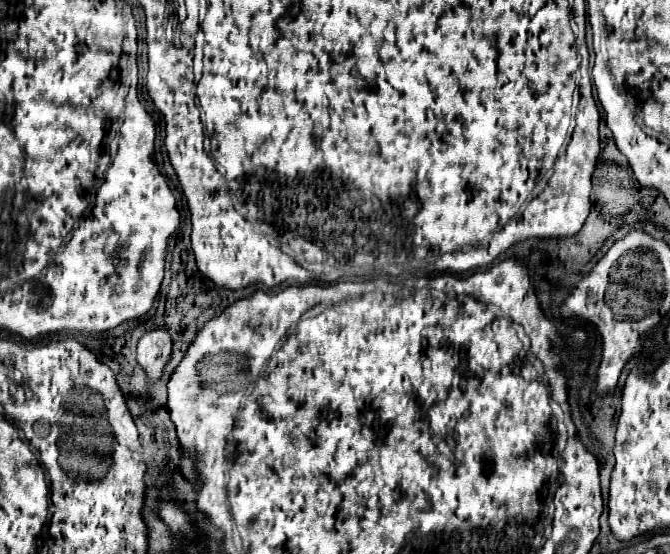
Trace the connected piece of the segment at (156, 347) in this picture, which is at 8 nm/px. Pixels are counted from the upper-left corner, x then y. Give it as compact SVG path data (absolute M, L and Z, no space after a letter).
M167 329L145 333L137 345L137 361L147 371L149 379L157 379L171 355L171 337Z

